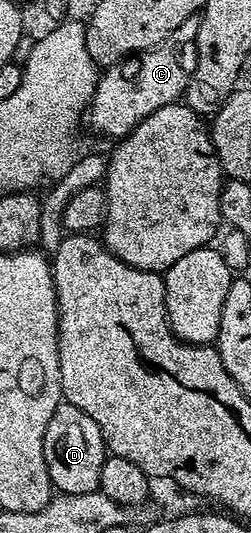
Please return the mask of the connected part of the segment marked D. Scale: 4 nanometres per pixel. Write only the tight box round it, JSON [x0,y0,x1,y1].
[43,400,107,494]

